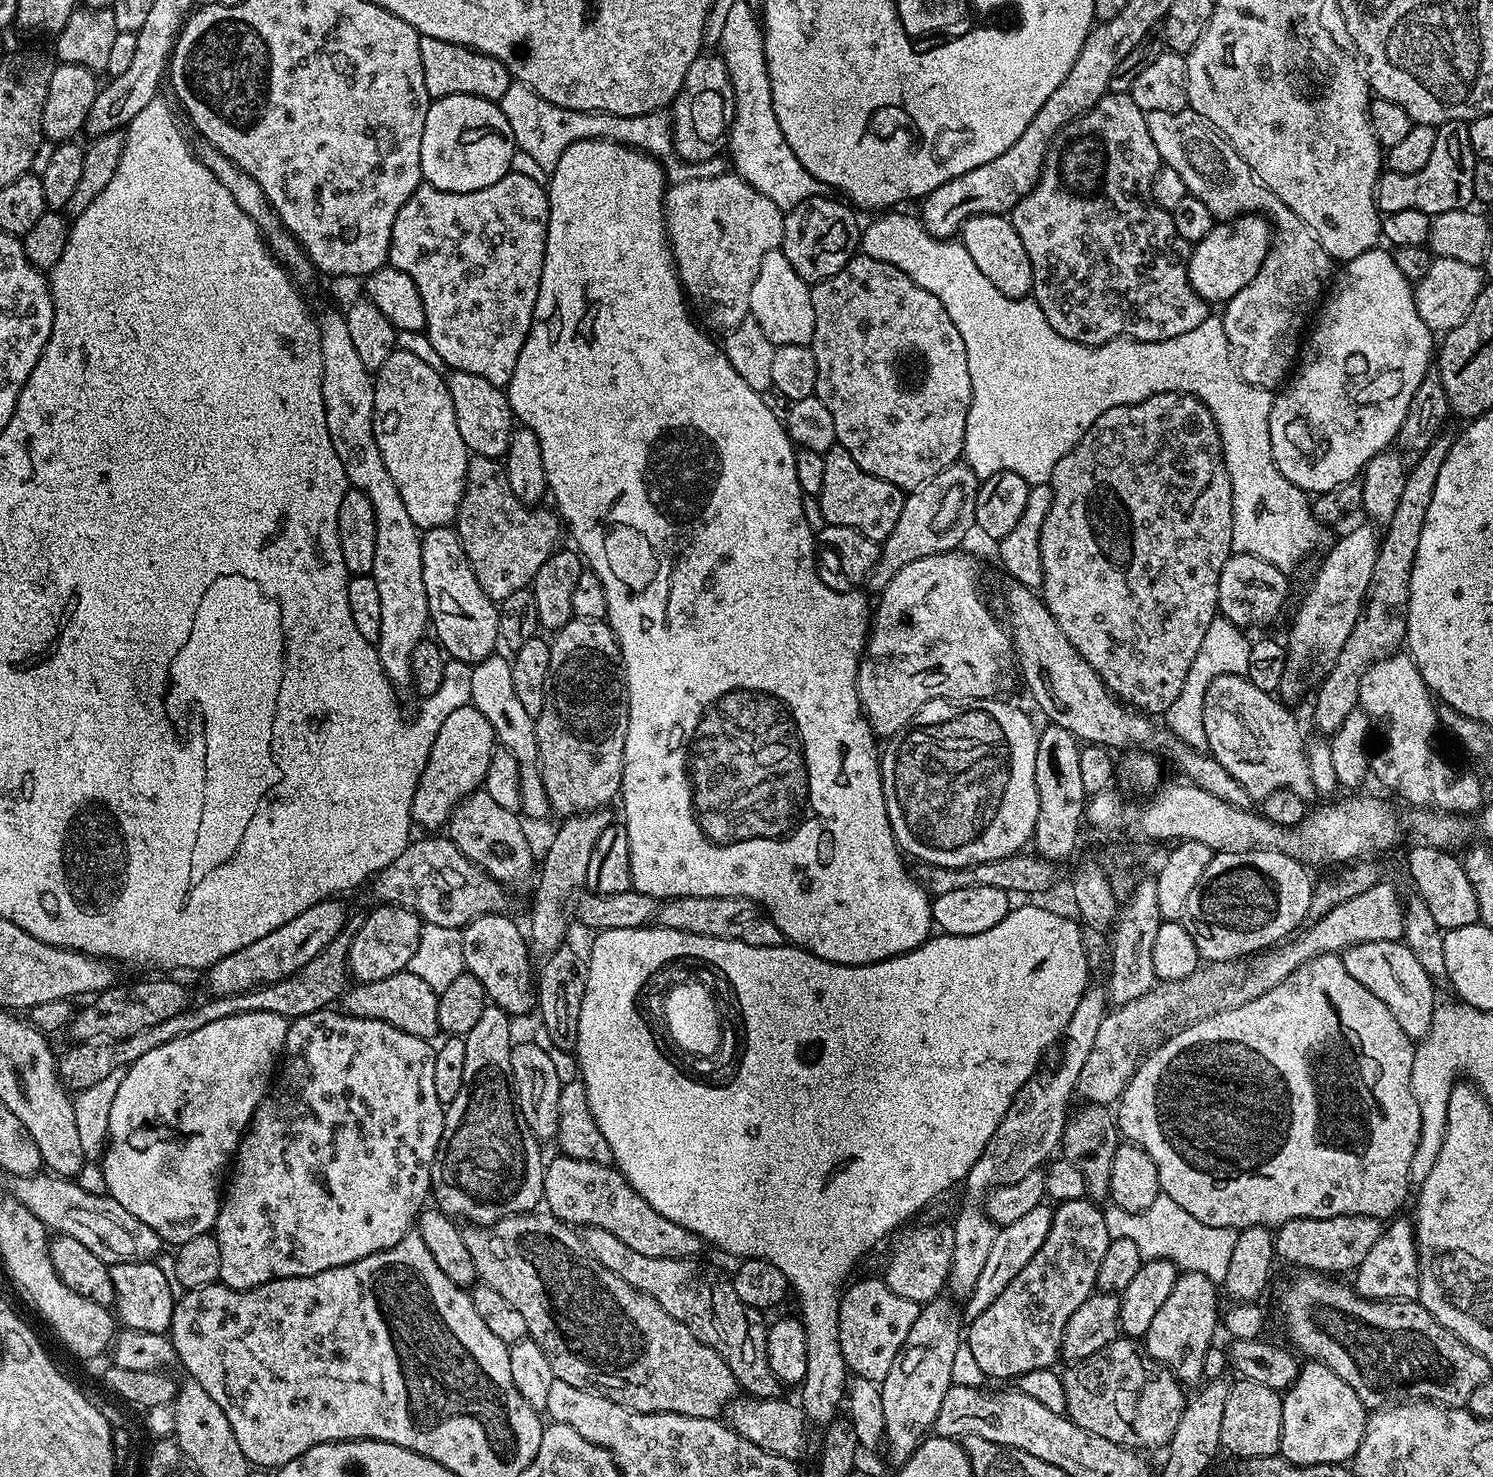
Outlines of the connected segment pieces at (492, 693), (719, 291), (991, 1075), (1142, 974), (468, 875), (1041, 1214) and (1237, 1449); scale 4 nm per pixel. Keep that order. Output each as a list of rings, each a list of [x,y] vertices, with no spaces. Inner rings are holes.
[[[493,654],[487,656],[481,664],[471,665],[468,676],[467,699],[486,717],[486,722],[494,726],[497,745],[510,754],[520,763],[520,812],[525,817],[533,816],[540,820],[549,815],[546,786],[542,786],[542,774],[538,763],[538,738],[536,737],[536,721],[522,707],[518,694],[514,694],[514,674],[512,662],[507,655]]]
[[[735,174],[687,180],[672,184],[665,191],[664,224],[668,228],[668,247],[672,250],[676,274],[691,311],[709,329],[731,330],[749,319],[750,290],[754,286],[754,278],[758,278],[758,266],[762,266],[762,258],[766,258],[768,252],[779,249],[784,233],[784,217],[782,209],[774,206],[766,194],[758,194],[754,186]]]
[[[1036,902],[1024,903],[1028,904],[1022,905],[1021,908],[1013,907],[1006,914],[1006,918],[1002,918],[1002,922],[998,922],[998,926],[994,926],[982,934],[970,934],[969,936],[936,934],[922,946],[877,964],[835,964],[795,946],[755,948],[741,939],[706,938],[702,934],[686,934],[682,930],[670,930],[659,926],[645,926],[634,930],[606,930],[595,933],[596,941],[592,944],[592,953],[587,953],[586,956],[588,962],[586,994],[582,998],[582,1014],[578,1014],[578,1042],[574,1049],[574,1057],[576,1056],[577,1062],[580,1063],[578,1076],[586,1086],[586,1098],[590,1102],[590,1114],[594,1114],[594,1122],[598,1122],[598,1130],[602,1130],[606,1142],[610,1142],[615,1167],[619,1168],[620,1173],[630,1182],[630,1186],[634,1186],[634,1190],[638,1190],[638,1194],[642,1194],[642,1198],[646,1198],[646,1202],[650,1202],[650,1206],[654,1206],[654,1210],[658,1210],[658,1214],[662,1214],[662,1218],[670,1218],[670,1222],[678,1222],[678,1226],[698,1234],[705,1245],[713,1244],[714,1247],[721,1248],[728,1256],[736,1256],[735,1258],[740,1260],[765,1260],[778,1266],[778,1270],[782,1270],[782,1274],[788,1280],[789,1289],[794,1293],[794,1296],[796,1292],[797,1298],[800,1299],[798,1316],[799,1319],[803,1320],[806,1330],[806,1374],[803,1384],[799,1385],[798,1388],[798,1392],[800,1392],[798,1403],[804,1409],[804,1415],[813,1425],[827,1425],[837,1415],[836,1407],[843,1400],[845,1403],[846,1400],[846,1385],[849,1383],[850,1373],[848,1367],[844,1365],[842,1346],[838,1342],[838,1310],[840,1309],[842,1285],[849,1279],[849,1277],[847,1278],[848,1271],[875,1246],[876,1240],[882,1239],[887,1232],[893,1231],[892,1233],[895,1233],[901,1225],[908,1222],[903,1222],[903,1220],[908,1220],[915,1212],[922,1211],[935,1196],[942,1195],[947,1188],[954,1187],[959,1180],[960,1183],[967,1181],[974,1162],[978,1162],[978,1158],[982,1158],[982,1150],[986,1150],[986,1142],[990,1142],[990,1138],[994,1138],[994,1130],[998,1130],[998,1122],[1002,1122],[1006,1110],[1010,1110],[1012,1100],[1018,1094],[1018,1090],[1031,1076],[1037,1075],[1044,1051],[1055,1040],[1057,1043],[1063,1037],[1066,1026],[1070,1022],[1082,994],[1090,987],[1086,950],[1082,946],[1081,925],[1071,915],[1069,915],[1070,917],[1059,916],[1058,913],[1051,912],[1048,908],[1039,908],[1038,905],[1032,904]]]
[[[1155,879],[1144,880],[1132,892],[1128,905],[1121,907],[1114,933],[1110,938],[1110,969],[1107,971],[1106,991],[1113,1005],[1119,1006],[1142,998],[1151,988],[1156,987],[1154,970],[1154,941],[1158,926],[1162,923],[1158,910],[1158,886]],[[1112,968],[1112,970],[1111,970]]]
[[[432,834],[429,840],[413,839],[386,866],[377,872],[370,887],[381,904],[396,904],[415,912],[424,924],[463,929],[474,918],[491,912],[504,914],[508,909],[508,896],[504,885],[487,876],[481,868],[471,864],[456,849],[454,842],[440,834]]]
[[[1047,1203],[1034,1206],[1034,1210],[1029,1210],[1023,1218],[1017,1218],[997,1231],[994,1247],[991,1248],[986,1262],[982,1265],[982,1274],[978,1274],[978,1283],[967,1300],[963,1301],[965,1321],[971,1322],[974,1318],[978,1318],[978,1314],[982,1314],[982,1310],[986,1310],[998,1298],[998,1294],[1002,1294],[1002,1290],[1006,1290],[1006,1286],[1014,1282],[1014,1277],[1022,1271],[1022,1266],[1026,1266],[1030,1258],[1034,1258],[1038,1246],[1046,1242],[1046,1234],[1050,1232],[1053,1213],[1053,1209],[1048,1207]]]
[[[1243,1378],[1229,1385],[1219,1434],[1221,1449],[1225,1453],[1230,1452],[1238,1457],[1238,1460],[1275,1456],[1280,1449],[1281,1432],[1282,1396],[1277,1389]]]

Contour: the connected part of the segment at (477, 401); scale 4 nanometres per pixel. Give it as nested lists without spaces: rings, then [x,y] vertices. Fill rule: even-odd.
[[[455,370],[447,373],[450,402],[454,402],[454,418],[458,422],[458,434],[472,456],[500,458],[508,451],[514,417],[504,388],[478,378],[478,374],[466,374]]]

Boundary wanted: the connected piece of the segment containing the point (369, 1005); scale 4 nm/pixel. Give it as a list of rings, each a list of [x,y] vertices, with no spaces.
[[[407,970],[390,974],[390,978],[382,978],[378,982],[357,983],[349,987],[342,997],[342,1008],[349,1016],[381,1020],[398,1030],[406,1030],[406,1034],[414,1034],[426,1041],[431,1041],[432,1035],[440,1032],[438,993],[427,982],[422,982],[418,974]]]

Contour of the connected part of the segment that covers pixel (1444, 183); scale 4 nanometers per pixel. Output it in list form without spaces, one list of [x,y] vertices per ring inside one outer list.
[[[1451,120],[1436,128],[1434,151],[1430,154],[1430,162],[1422,166],[1420,172],[1409,176],[1400,176],[1391,170],[1380,177],[1376,189],[1376,206],[1381,213],[1387,214],[1398,210],[1422,210],[1429,218],[1444,211],[1468,208],[1473,203],[1474,166],[1477,159],[1470,146],[1470,130],[1463,120]]]

